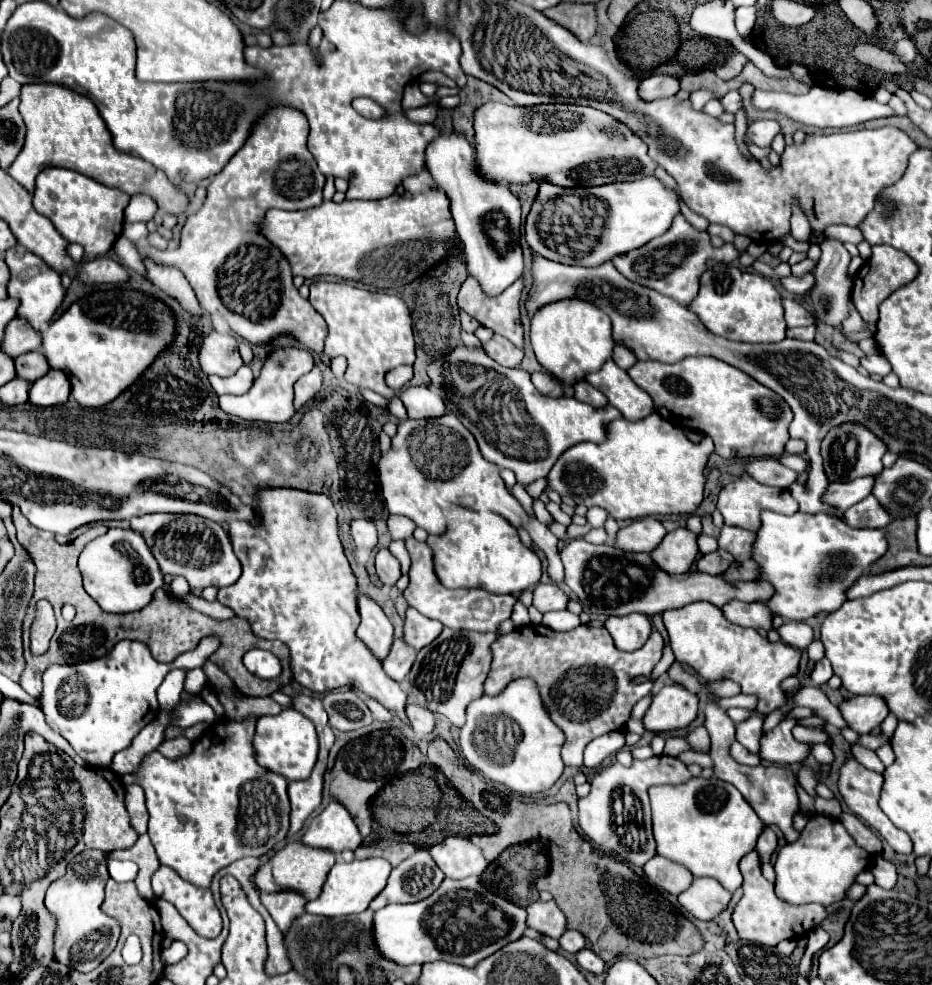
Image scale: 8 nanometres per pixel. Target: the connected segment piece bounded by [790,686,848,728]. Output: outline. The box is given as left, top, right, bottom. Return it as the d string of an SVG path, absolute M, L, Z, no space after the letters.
M808 686L808 688L802 688L794 698L790 698L796 706L810 706L818 712L818 716L822 716L828 724L836 726L836 728L848 728L848 724L844 722L838 706L834 706L826 694L820 690L820 688L814 688L814 686Z

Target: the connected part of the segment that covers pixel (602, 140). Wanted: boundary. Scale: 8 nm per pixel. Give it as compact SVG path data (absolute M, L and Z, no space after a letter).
M500 102L482 104L474 112L474 152L478 174L492 182L528 184L530 178L550 182L564 188L588 188L610 182L630 182L646 178L656 164L648 156L648 146L630 128L612 120L612 116L574 104L536 104L536 106L506 106Z

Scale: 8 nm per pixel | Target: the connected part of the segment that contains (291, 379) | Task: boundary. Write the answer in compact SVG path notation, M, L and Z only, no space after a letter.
M290 346L290 348L274 348L260 370L260 376L256 378L256 384L242 394L242 396L220 396L220 408L226 414L240 416L244 420L258 420L258 422L288 422L294 414L294 382L308 374L314 368L314 356L306 348Z

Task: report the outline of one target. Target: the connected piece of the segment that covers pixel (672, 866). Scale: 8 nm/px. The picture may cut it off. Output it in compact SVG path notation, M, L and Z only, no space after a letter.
M654 856L652 860L648 860L644 864L644 872L654 886L664 888L676 896L680 892L684 892L694 880L694 876L692 876L692 872L688 872L688 868L682 868L682 864L676 864L664 856Z

